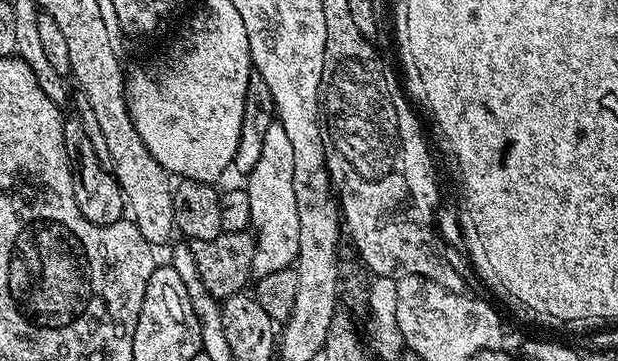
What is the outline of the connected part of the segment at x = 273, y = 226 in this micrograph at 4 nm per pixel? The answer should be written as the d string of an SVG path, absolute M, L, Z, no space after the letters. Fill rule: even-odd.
M272 121L262 140L261 156L247 175L245 189L249 196L250 218L257 232L252 247L251 276L261 279L273 271L288 269L299 257L300 220L293 191L293 148L285 128Z

